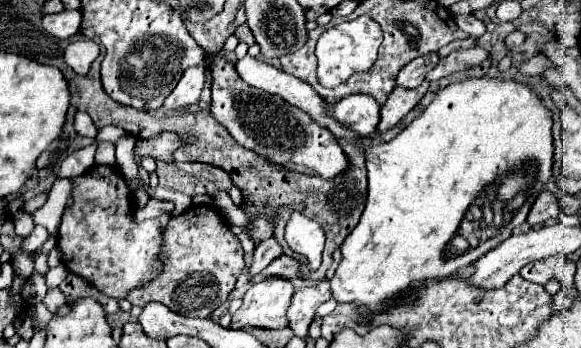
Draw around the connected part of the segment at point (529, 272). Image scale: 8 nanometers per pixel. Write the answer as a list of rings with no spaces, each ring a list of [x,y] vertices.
[[[553,258],[537,260],[531,266],[525,266],[520,271],[520,274],[525,280],[535,282],[535,284],[545,284],[555,274],[555,270],[553,270]]]

